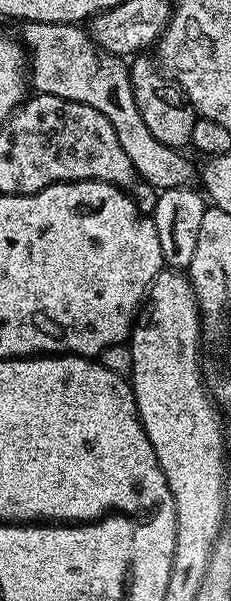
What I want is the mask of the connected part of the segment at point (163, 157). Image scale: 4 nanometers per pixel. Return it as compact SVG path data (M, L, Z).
M29 21L22 29L21 41L29 58L29 85L35 93L52 93L66 101L85 103L85 107L93 107L93 111L101 111L101 115L113 123L113 131L117 131L117 139L121 139L121 148L129 155L136 174L156 191L188 187L194 177L196 180L196 166L194 169L190 159L183 157L187 155L165 147L165 143L160 143L153 131L145 127L145 119L141 119L141 111L137 111L137 99L133 99L131 74L124 58L105 51L86 28L75 23L54 25Z

